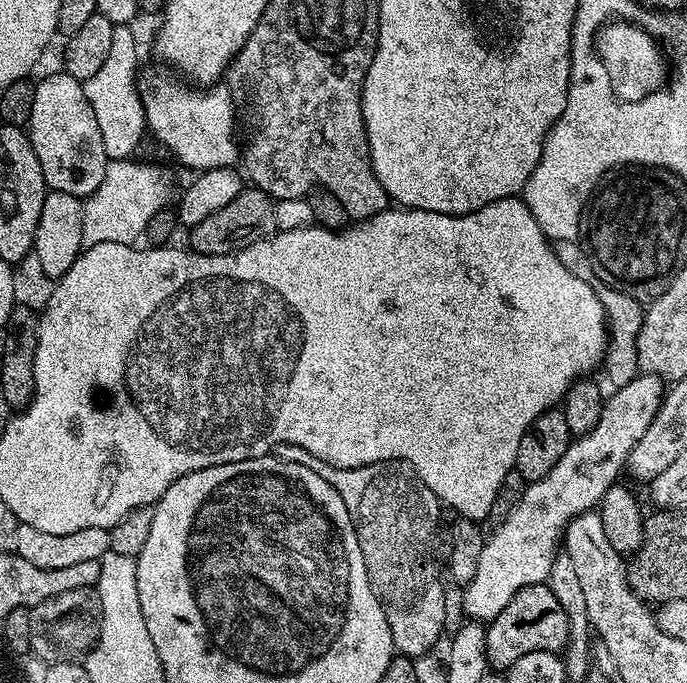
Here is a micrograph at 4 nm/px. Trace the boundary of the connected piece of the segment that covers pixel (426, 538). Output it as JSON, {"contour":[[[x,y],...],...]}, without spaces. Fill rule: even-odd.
{"contour":[[[280,444],[274,455],[282,462],[294,462],[326,478],[346,502],[352,525],[366,562],[366,574],[376,597],[380,599],[390,626],[393,649],[409,658],[422,657],[436,632],[445,630],[448,604],[444,601],[442,568],[432,557],[432,539],[440,520],[442,505],[438,497],[418,478],[412,465],[402,460],[383,460],[357,468],[335,468],[322,458],[314,458],[302,446]]]}

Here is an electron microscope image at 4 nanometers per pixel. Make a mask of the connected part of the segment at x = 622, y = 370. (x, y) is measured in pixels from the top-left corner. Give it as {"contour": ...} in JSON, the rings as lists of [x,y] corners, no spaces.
{"contour":[[[561,240],[555,245],[555,249],[556,256],[562,262],[562,266],[566,266],[566,270],[571,272],[576,272],[578,268],[576,264],[580,264],[584,260],[584,265],[578,268],[578,274],[591,288],[596,289],[604,307],[604,314],[608,318],[608,349],[604,352],[602,373],[604,372],[605,378],[612,383],[611,387],[613,389],[626,386],[626,382],[633,380],[640,372],[636,343],[638,342],[640,327],[644,321],[645,305],[622,290],[611,288],[609,284],[601,284],[600,279],[596,277],[596,269],[592,267],[591,263],[585,262],[586,248],[583,243],[575,240]]]}

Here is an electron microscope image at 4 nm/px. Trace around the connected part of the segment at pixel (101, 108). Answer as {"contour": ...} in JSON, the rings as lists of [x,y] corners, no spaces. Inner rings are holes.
{"contour":[[[117,25],[115,29],[116,40],[111,43],[110,54],[107,55],[102,69],[83,85],[86,98],[99,120],[98,128],[102,131],[102,144],[106,147],[108,158],[124,160],[135,153],[133,151],[146,134],[147,124],[138,85],[138,48],[133,29],[129,25]]]}

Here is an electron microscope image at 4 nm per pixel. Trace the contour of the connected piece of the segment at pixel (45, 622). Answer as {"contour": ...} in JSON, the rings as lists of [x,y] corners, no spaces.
{"contour":[[[95,588],[66,590],[66,594],[54,594],[30,609],[31,655],[44,660],[45,665],[71,664],[83,661],[96,644],[100,634],[100,596]]]}

